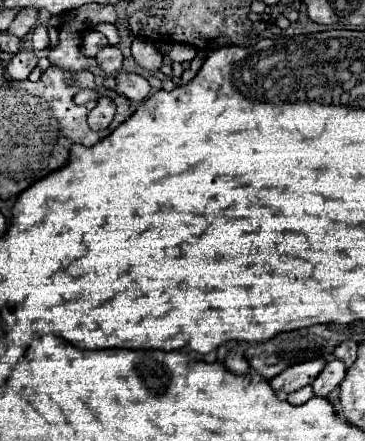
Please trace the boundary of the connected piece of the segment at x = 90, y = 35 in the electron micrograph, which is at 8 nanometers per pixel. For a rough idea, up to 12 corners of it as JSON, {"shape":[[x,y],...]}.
{"shape":[[98,31],[82,37],[82,53],[94,57],[108,41]]}

